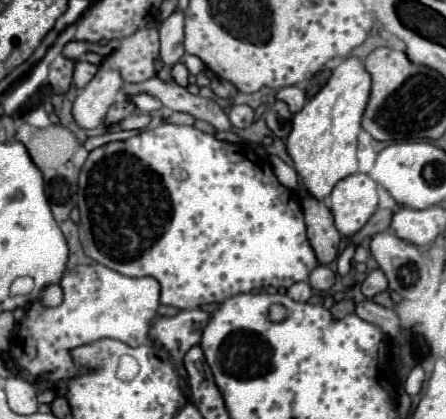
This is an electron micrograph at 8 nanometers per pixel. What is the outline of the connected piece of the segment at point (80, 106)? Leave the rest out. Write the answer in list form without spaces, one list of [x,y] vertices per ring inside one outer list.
[[[98,70],[94,80],[80,90],[72,104],[72,116],[84,130],[98,128],[108,108],[120,98],[124,80],[114,70]]]

